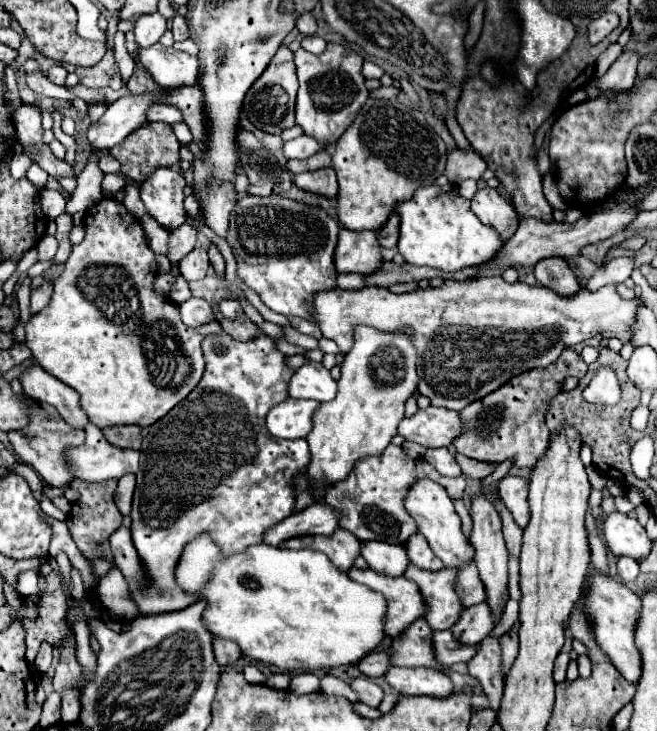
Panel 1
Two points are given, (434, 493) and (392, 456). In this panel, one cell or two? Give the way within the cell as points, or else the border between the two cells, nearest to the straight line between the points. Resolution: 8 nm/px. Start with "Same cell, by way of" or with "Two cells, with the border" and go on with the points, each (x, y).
Two cells, with the border (404, 503), (407, 491), (421, 477), (429, 477), (429, 479), (438, 481), (453, 500)

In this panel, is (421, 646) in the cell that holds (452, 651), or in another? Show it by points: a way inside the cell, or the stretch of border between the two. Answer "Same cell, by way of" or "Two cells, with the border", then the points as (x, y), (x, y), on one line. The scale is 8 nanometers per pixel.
Two cells, with the border (433, 631), (432, 646), (436, 662), (440, 666), (448, 667), (449, 669)

